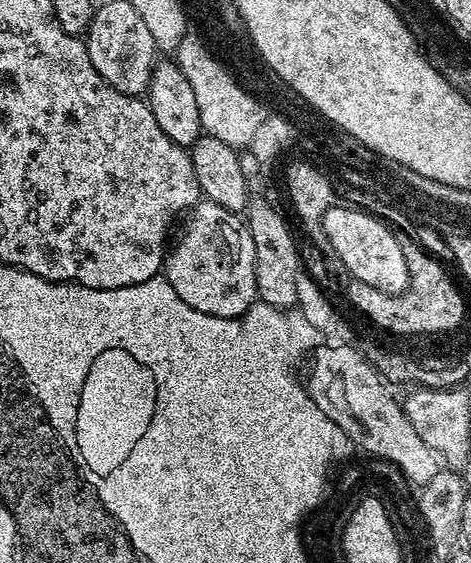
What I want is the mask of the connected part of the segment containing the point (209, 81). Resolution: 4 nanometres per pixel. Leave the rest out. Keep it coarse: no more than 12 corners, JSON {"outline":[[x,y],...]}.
{"outline":[[197,37],[175,62],[195,92],[202,132],[248,148],[258,106]]}

